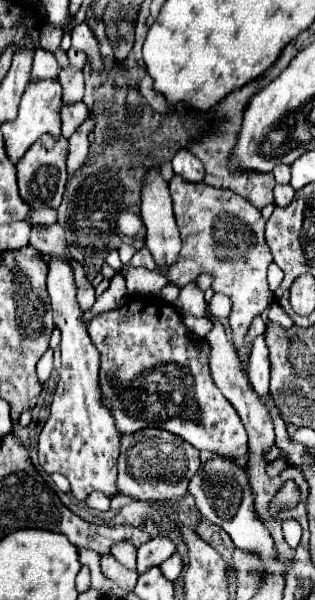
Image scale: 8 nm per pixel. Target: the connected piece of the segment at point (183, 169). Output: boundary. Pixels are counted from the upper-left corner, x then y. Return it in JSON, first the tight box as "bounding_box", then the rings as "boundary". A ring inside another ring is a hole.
{"bounding_box":[173,149,205,183],"boundary":[[[187,149],[177,151],[177,155],[173,157],[173,171],[189,183],[199,183],[203,181],[203,175],[205,175],[201,161],[195,159]]]}

